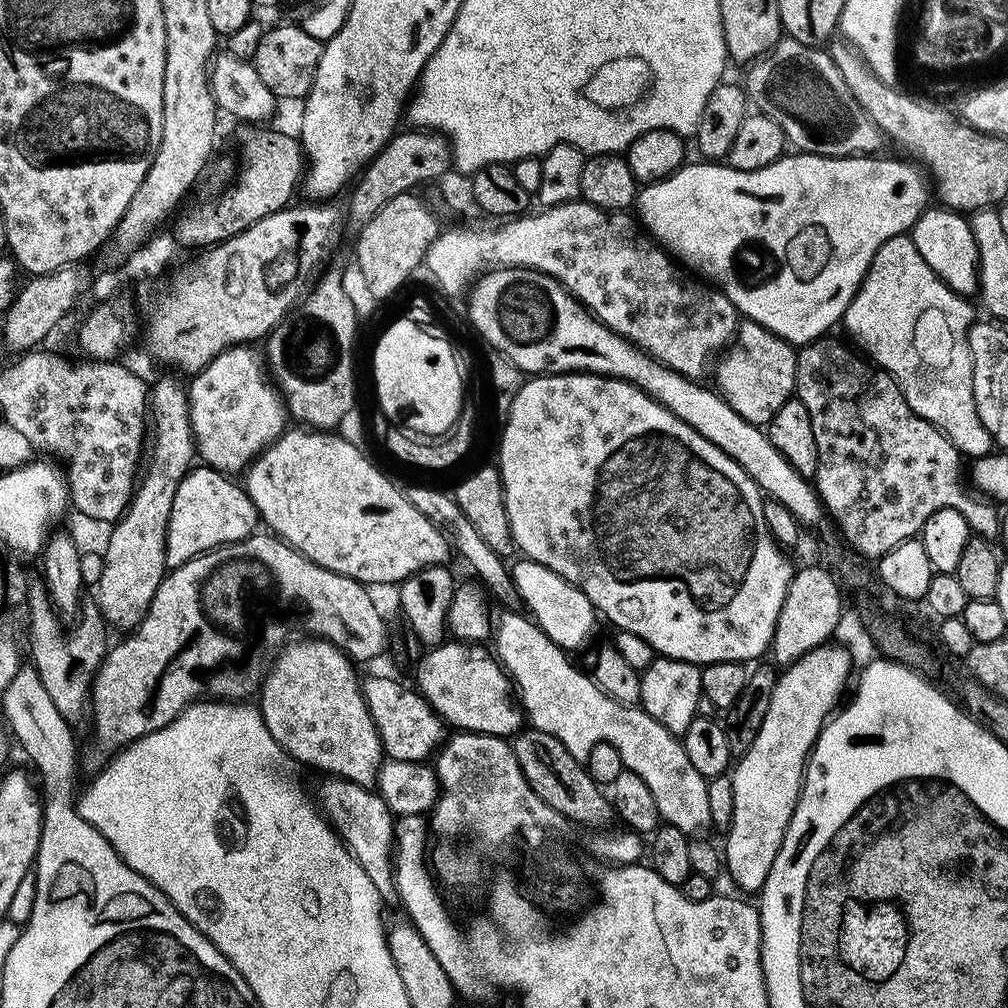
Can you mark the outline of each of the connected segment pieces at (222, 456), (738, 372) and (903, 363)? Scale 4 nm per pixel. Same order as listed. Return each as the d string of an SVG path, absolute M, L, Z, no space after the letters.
M233 346L218 354L201 372L191 377L192 384L187 385L189 418L192 419L192 432L195 451L207 467L217 468L225 474L243 473L248 465L264 449L272 445L286 431L286 409L283 399L269 373L265 361L252 346Z
M745 319L736 329L734 342L719 357L714 368L721 396L746 422L767 425L796 391L797 349L780 336L768 332L761 324Z
M905 234L890 238L880 247L878 254L874 254L872 267L844 312L842 328L865 348L863 351L870 357L871 363L892 377L914 414L933 424L965 457L979 458L989 455L994 443L991 433L979 421L974 390L971 388L972 360L968 330L974 323L974 316L968 303L965 297L950 291L946 282L942 282L942 278L926 266L926 258L918 254L918 246L914 246L911 235Z

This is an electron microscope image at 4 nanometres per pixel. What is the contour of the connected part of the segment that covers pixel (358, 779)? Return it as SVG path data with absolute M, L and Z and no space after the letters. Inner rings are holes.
M308 638L289 643L277 655L272 667L265 675L258 696L261 720L267 726L270 740L280 745L296 762L298 760L328 772L326 774L352 780L356 784L371 785L382 763L380 735L377 734L372 716L368 712L358 676L356 680L353 661L327 639Z

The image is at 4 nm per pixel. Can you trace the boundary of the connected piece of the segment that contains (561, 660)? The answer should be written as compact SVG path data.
M501 611L501 616L497 622L494 630L494 638L496 636L496 648L494 647L494 654L500 662L501 667L504 668L505 673L511 678L513 685L515 686L516 692L519 692L522 700L521 707L523 708L526 718L529 718L531 727L536 730L544 731L554 738L558 738L564 746L566 746L568 752L580 763L585 763L588 759L589 752L597 744L608 744L614 746L618 750L618 754L622 758L625 769L634 774L638 774L638 778L642 778L642 782L646 782L646 786L650 789L650 794L654 794L654 803L658 805L658 814L660 815L661 821L667 827L677 828L683 832L689 834L695 834L699 828L709 827L712 824L712 815L710 814L710 801L707 798L706 790L708 789L708 780L702 774L694 768L690 758L687 757L687 750L684 748L683 743L676 737L676 735L670 730L666 730L666 726L662 726L662 722L658 722L654 718L650 718L650 714L638 707L637 705L623 704L616 699L611 699L598 683L595 682L593 677L582 671L578 670L567 658L567 653L553 644L552 640L548 635L540 628L540 625L536 623L531 617L528 617L525 613L519 611Z

